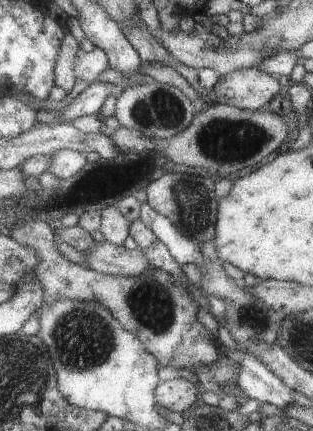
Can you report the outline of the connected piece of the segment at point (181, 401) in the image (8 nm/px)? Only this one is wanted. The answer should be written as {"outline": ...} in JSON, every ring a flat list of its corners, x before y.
{"outline":[[182,377,162,381,157,388,157,403,183,415,200,402,196,384]]}

